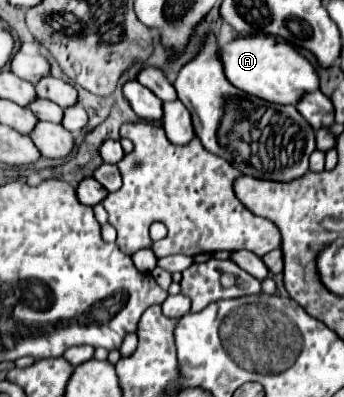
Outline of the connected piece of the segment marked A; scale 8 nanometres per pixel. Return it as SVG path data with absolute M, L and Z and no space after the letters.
M272 35L236 37L218 49L226 79L240 91L256 95L270 103L296 105L304 93L318 89L318 75L314 67L292 45Z

